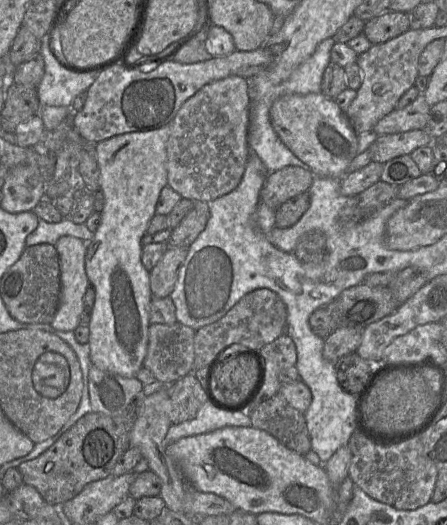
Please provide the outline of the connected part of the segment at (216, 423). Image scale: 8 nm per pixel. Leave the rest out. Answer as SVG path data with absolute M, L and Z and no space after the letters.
M207 401L195 418L170 426L165 437L166 445L183 437L204 434L228 426L249 427L250 415L243 411L221 410Z

